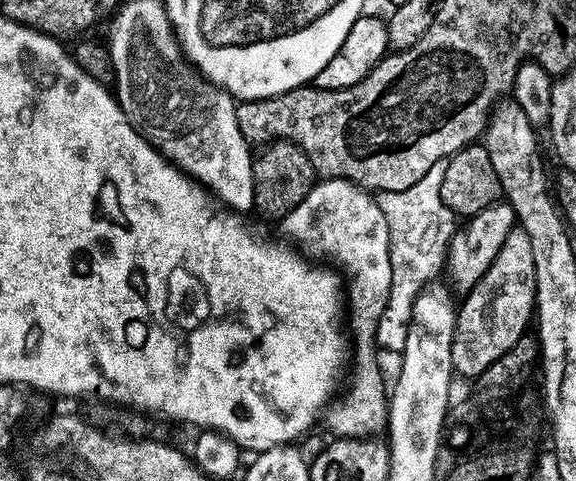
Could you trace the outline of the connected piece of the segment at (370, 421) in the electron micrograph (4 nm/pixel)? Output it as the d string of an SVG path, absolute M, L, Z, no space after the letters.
M323 178L315 182L308 197L304 197L296 209L281 216L280 223L283 233L287 235L283 236L291 244L311 256L333 261L348 276L348 327L352 332L354 376L350 379L346 396L343 399L335 398L329 404L324 423L326 419L327 425L338 437L373 436L388 423L388 383L382 380L382 371L374 356L378 318L384 313L392 293L388 221L384 213L380 213L377 198L366 188L348 179Z

